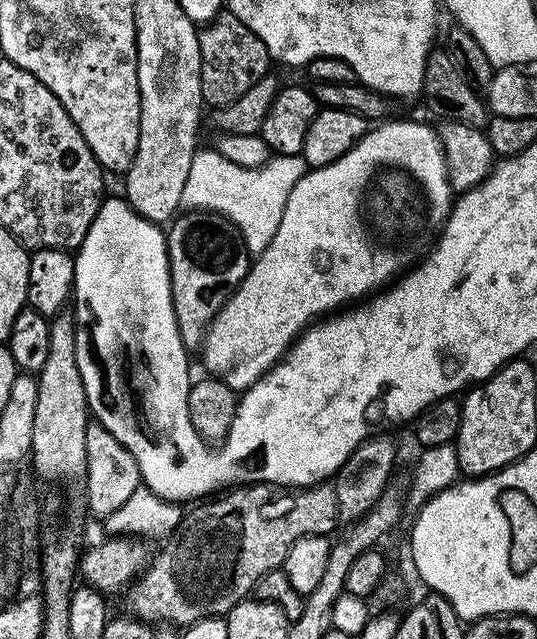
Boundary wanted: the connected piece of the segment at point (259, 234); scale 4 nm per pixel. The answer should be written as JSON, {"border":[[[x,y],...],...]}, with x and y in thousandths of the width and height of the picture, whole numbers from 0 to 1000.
{"border":[[[402,233],[371,235],[358,252],[358,264],[350,264],[350,283],[343,283],[339,324],[371,330],[395,330],[415,336],[436,351],[453,382],[467,401],[477,402],[514,371],[514,358],[521,352],[521,340],[529,333],[529,321],[536,315],[536,302],[572,271],[570,250],[561,243],[510,243],[495,250],[488,261],[449,261],[425,252]]]}

